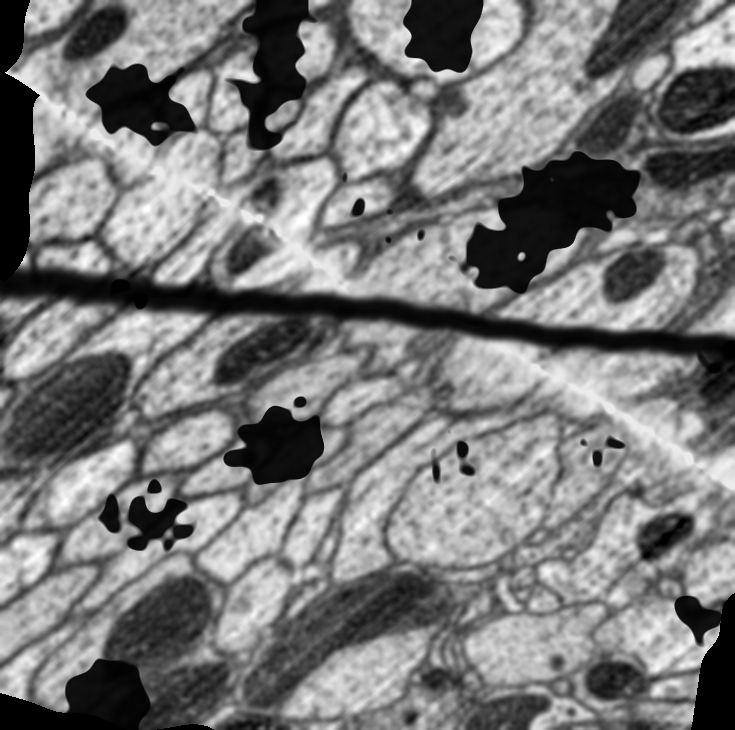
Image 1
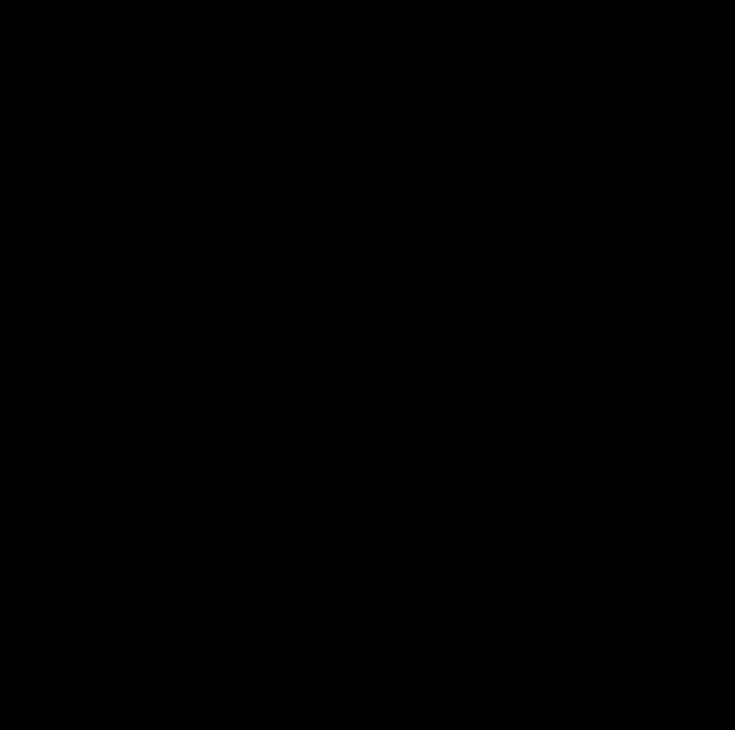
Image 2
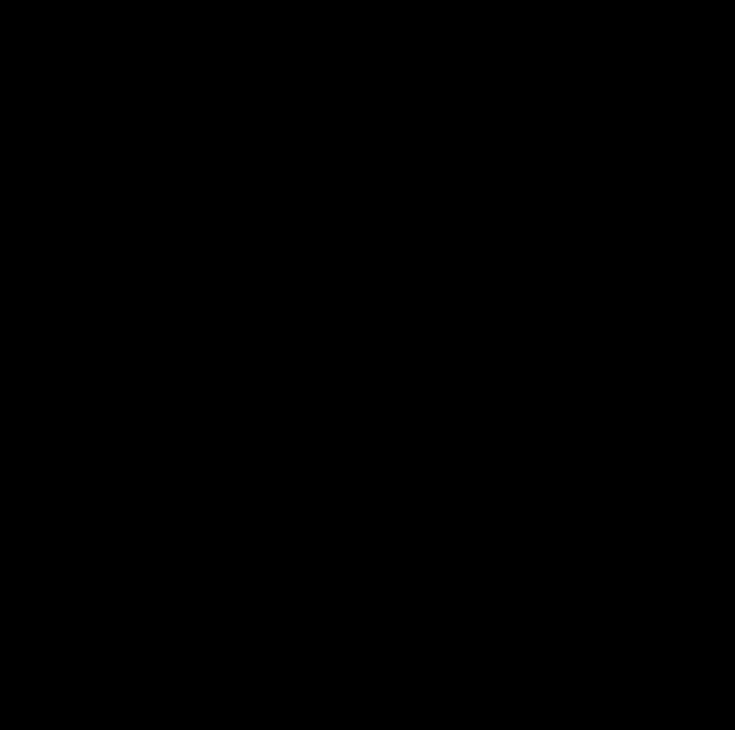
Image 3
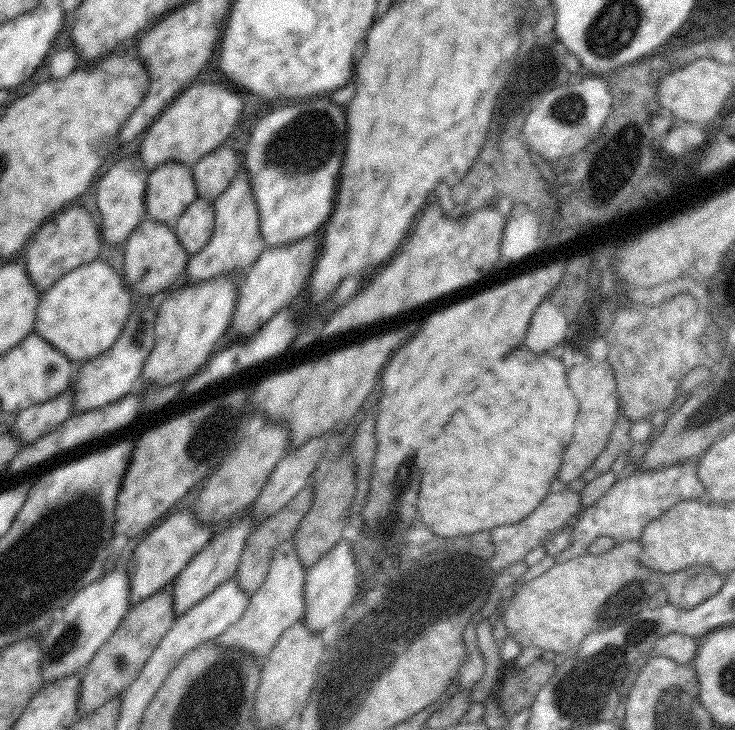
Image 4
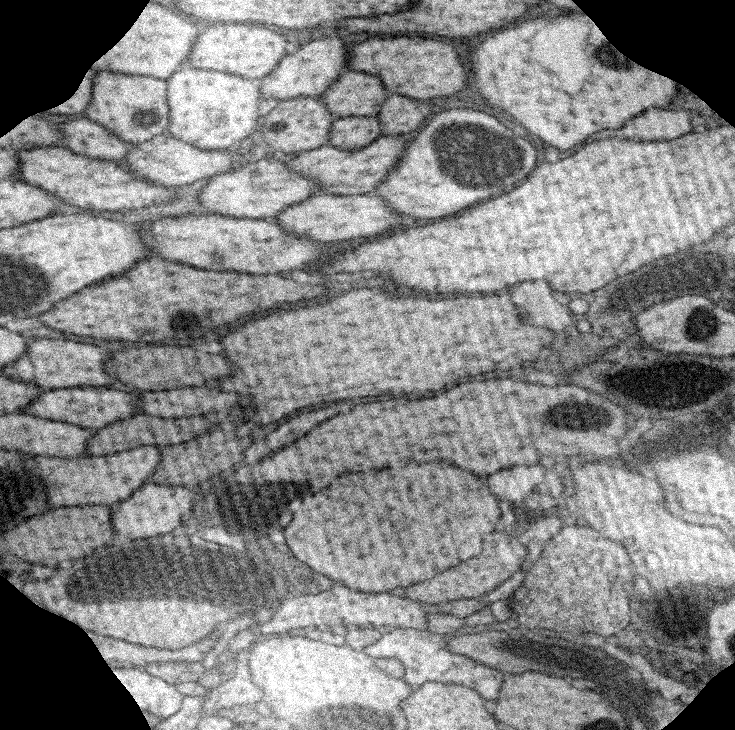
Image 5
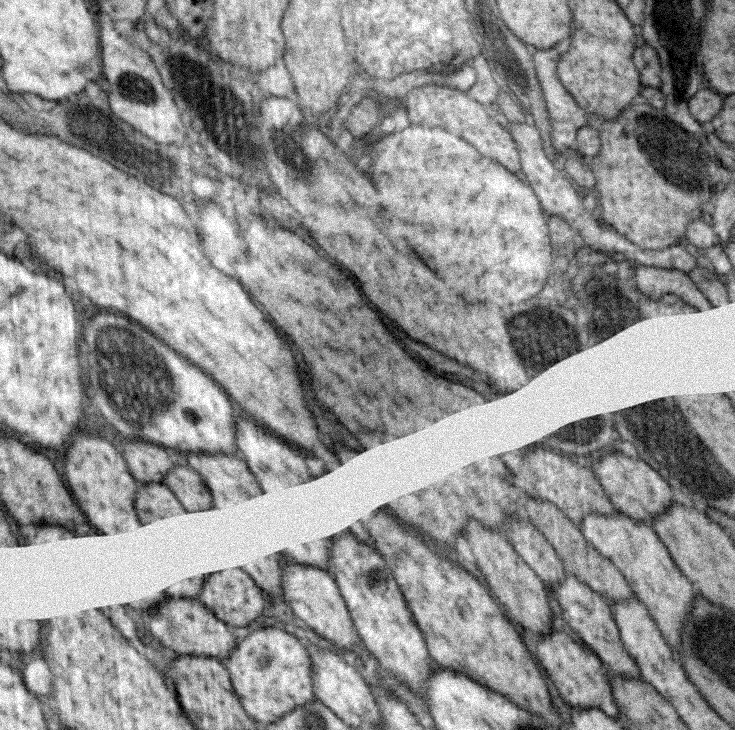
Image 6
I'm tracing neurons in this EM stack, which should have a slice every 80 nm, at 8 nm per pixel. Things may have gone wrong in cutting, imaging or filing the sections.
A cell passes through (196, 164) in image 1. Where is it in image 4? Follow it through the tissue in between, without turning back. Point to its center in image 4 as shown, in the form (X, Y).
(152, 256)

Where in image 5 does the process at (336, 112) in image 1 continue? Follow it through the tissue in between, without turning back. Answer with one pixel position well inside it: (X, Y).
(333, 172)

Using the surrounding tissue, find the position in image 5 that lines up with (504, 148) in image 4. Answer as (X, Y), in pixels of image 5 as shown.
(628, 298)

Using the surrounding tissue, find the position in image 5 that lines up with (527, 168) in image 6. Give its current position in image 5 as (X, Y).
(396, 597)

